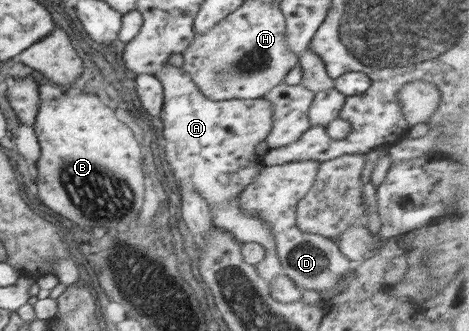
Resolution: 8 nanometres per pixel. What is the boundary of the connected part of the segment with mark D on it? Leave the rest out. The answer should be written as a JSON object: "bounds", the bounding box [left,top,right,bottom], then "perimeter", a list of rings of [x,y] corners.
{"bounds":[239,160,350,289],"perimeter":[[[302,160],[282,165],[265,166],[239,195],[240,208],[244,212],[256,212],[260,218],[268,221],[275,236],[277,255],[283,269],[282,274],[292,279],[300,289],[330,289],[340,283],[340,279],[350,269],[348,260],[339,251],[336,241],[324,236],[298,230],[296,210],[298,202],[316,186],[316,173],[320,162]]]}

